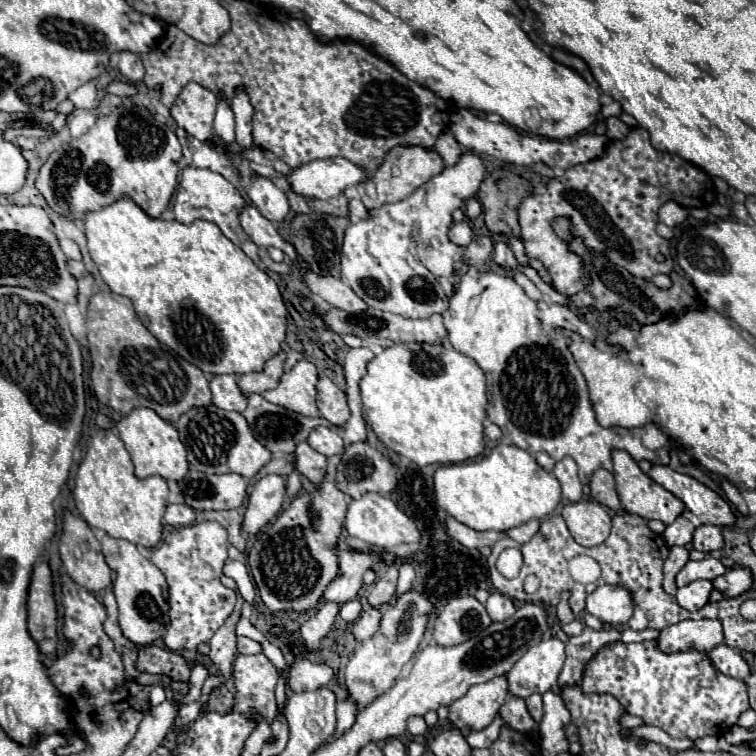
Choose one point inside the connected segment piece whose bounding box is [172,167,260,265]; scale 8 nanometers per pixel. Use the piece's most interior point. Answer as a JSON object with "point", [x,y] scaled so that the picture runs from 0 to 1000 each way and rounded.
{"point":[267,257]}

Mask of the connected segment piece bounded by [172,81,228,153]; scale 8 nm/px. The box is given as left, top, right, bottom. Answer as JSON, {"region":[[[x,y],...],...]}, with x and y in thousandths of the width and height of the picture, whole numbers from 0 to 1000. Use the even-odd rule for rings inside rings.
{"region":[[[251,107],[235,126],[228,142],[228,155],[233,157],[235,168],[246,171],[259,184],[280,192],[288,202],[302,202],[299,192],[283,187],[286,184],[286,176],[283,176],[286,136],[288,136],[286,126],[278,118]]]}

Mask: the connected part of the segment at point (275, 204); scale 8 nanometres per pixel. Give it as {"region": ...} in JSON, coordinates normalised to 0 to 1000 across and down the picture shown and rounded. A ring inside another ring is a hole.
{"region":[[[336,231],[331,237],[328,261],[339,271],[339,276],[357,292],[373,292],[384,279],[378,255],[368,250],[357,237],[344,234],[344,231],[341,234]]]}

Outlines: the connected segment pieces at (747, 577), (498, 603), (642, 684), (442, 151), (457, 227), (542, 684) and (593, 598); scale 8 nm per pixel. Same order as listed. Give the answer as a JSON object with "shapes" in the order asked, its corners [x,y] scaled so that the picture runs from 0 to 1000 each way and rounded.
{"shapes":[[[[968,750],[958,761],[947,763],[942,769],[942,774],[958,790],[976,790],[976,787],[981,787],[981,784],[987,784],[992,779],[992,774],[995,774],[995,758],[989,758],[989,753]]],[[[653,782],[643,795],[643,806],[646,806],[646,813],[651,821],[669,821],[683,808],[683,800],[675,790]]],[[[868,845],[849,851],[807,851],[796,856],[775,880],[770,898],[772,917],[810,917],[833,946],[844,946],[854,959],[868,959],[878,964],[892,978],[923,978],[934,972],[958,972],[968,959],[974,959],[979,943],[992,938],[987,903],[958,893],[942,882],[937,864],[910,858],[899,864],[876,864]]],[[[587,173],[587,176],[579,181],[574,197],[579,200],[579,205],[585,208],[585,213],[587,213],[590,221],[603,218],[606,210],[608,210],[608,205],[611,205],[608,192],[603,192],[603,184],[601,184],[598,176],[593,176],[593,173]]],[[[616,290],[608,292],[608,295],[601,295],[598,303],[595,303],[595,308],[593,308],[593,313],[595,313],[598,321],[603,321],[603,324],[608,324],[608,327],[622,324],[622,319],[624,319],[624,303],[622,303],[622,295],[619,295]]],[[[728,843],[698,858],[698,864],[672,890],[675,917],[683,922],[698,922],[706,917],[706,906],[696,909],[690,901],[709,901],[709,917],[728,914],[746,880],[746,848]]],[[[794,774],[775,792],[775,808],[807,827],[828,827],[836,816],[836,787],[820,774]]]]}

